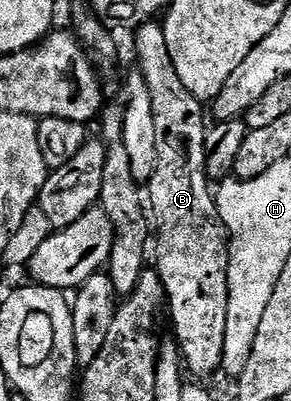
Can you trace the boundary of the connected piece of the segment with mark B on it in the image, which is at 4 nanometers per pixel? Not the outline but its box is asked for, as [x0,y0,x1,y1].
[133,20,231,380]

